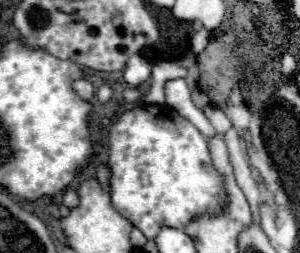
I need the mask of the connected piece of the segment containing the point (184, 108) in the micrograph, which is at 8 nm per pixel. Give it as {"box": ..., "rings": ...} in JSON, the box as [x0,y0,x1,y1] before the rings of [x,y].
{"box":[165,80,217,138],"rings":[[[171,80],[165,84],[165,96],[167,96],[167,104],[177,110],[181,116],[185,116],[187,120],[191,120],[205,138],[213,138],[217,132],[213,130],[213,126],[209,124],[209,120],[205,118],[205,114],[193,104],[191,100],[191,88],[187,86],[185,80]]]}

